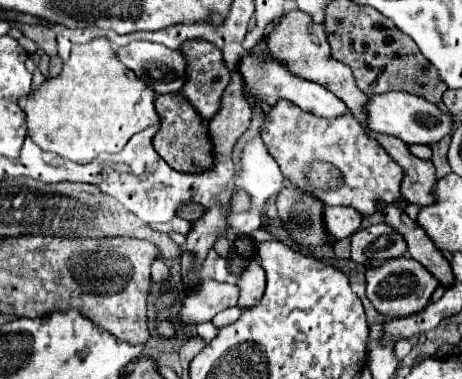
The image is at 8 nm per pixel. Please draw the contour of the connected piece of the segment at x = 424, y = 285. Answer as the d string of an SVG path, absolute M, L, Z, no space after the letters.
M406 255L388 259L380 267L368 269L366 283L368 283L368 289L366 289L368 299L372 301L376 311L380 315L384 315L386 319L410 317L414 313L422 311L428 305L434 289L438 287L438 281L434 279L434 275L430 275L430 271L426 267L422 267L422 263L418 263Z

